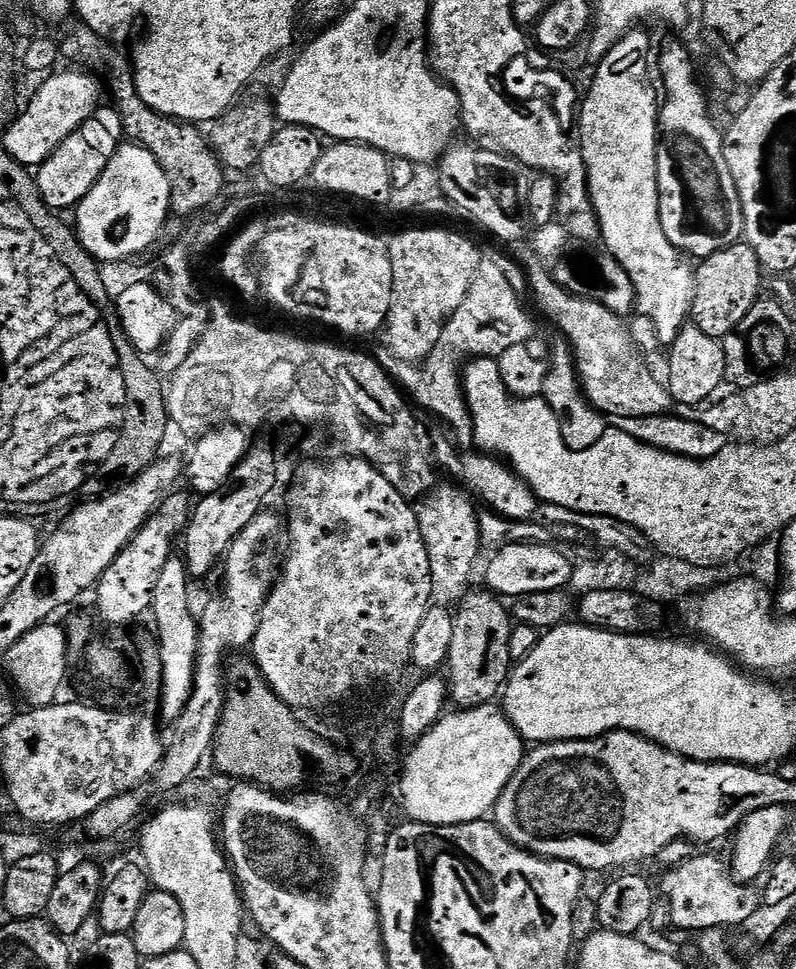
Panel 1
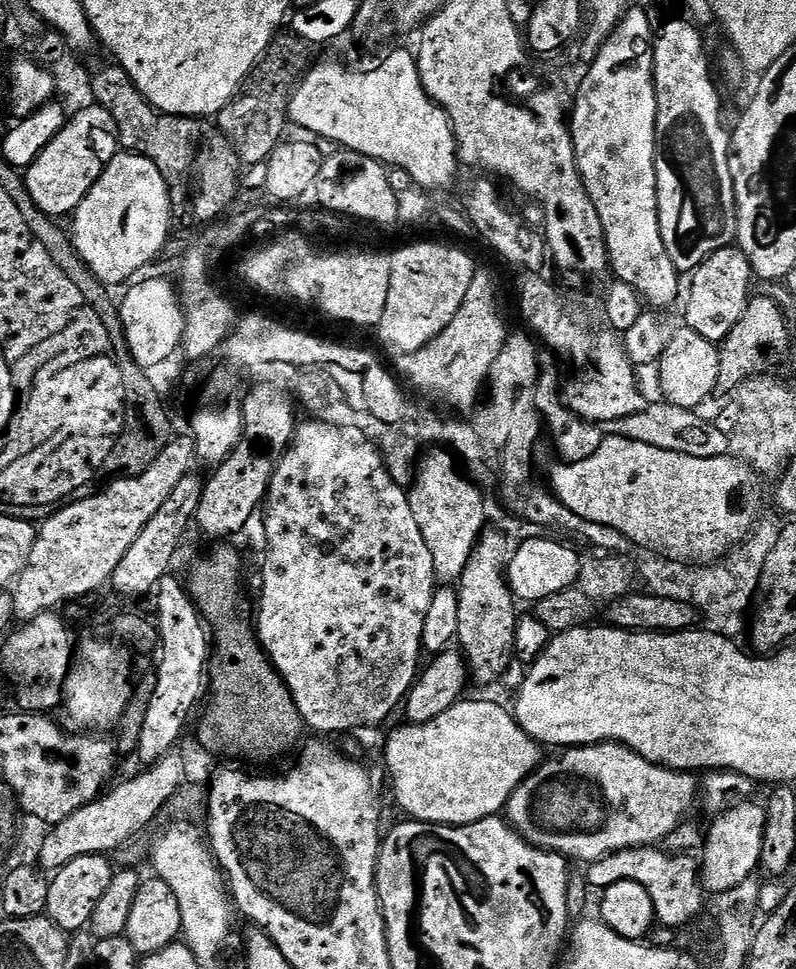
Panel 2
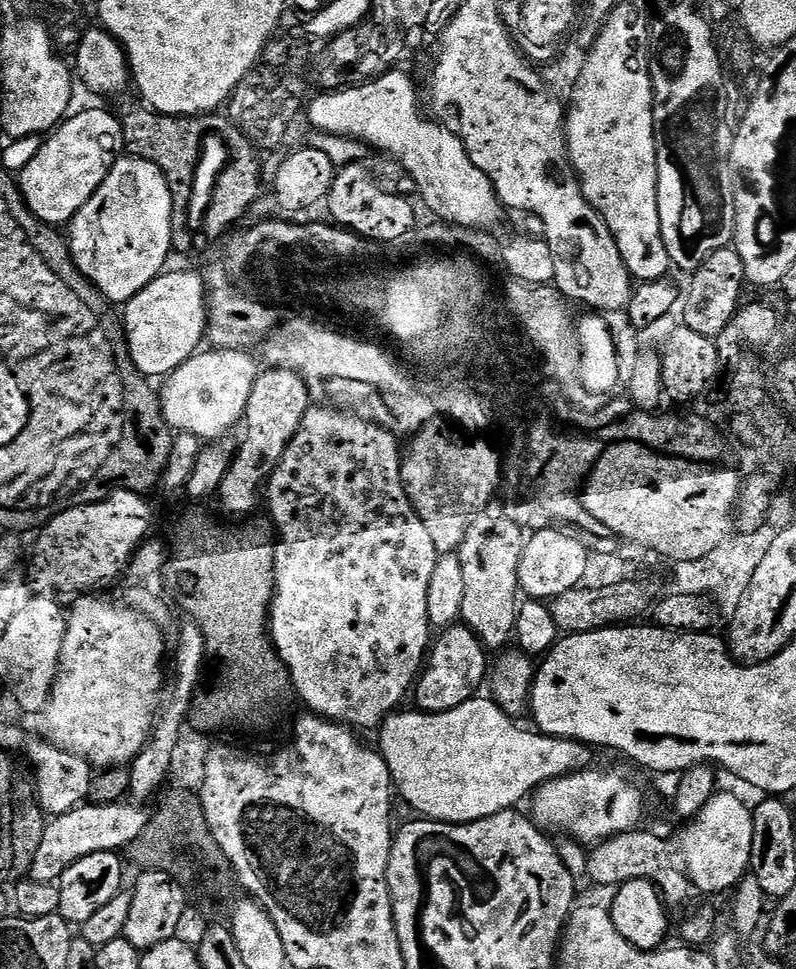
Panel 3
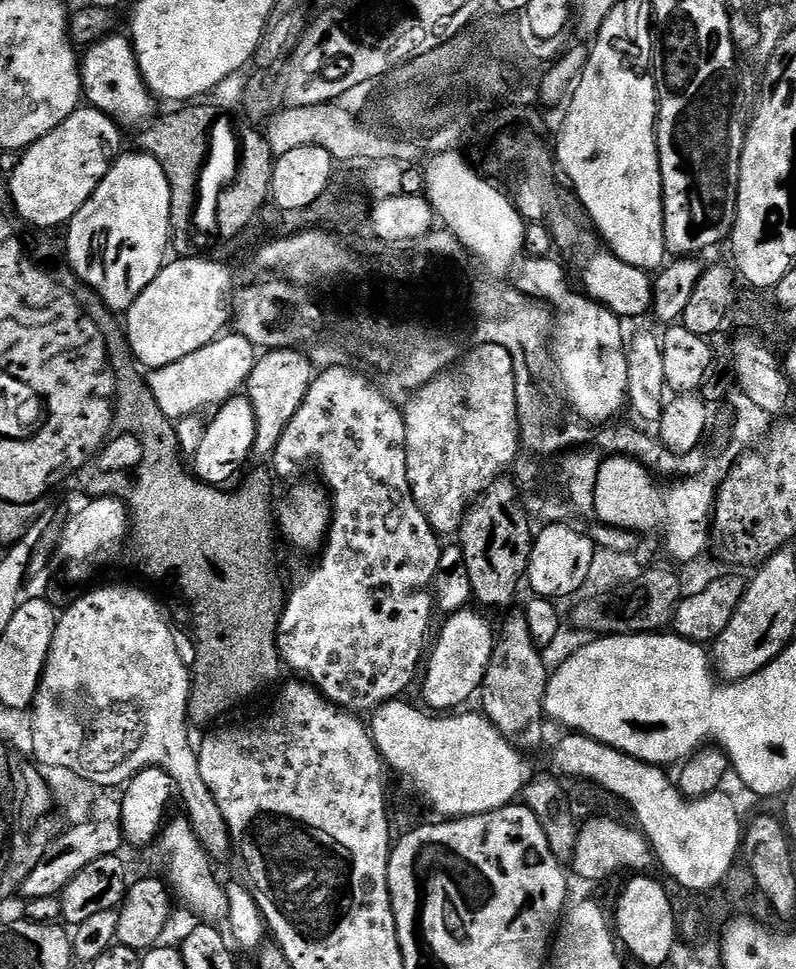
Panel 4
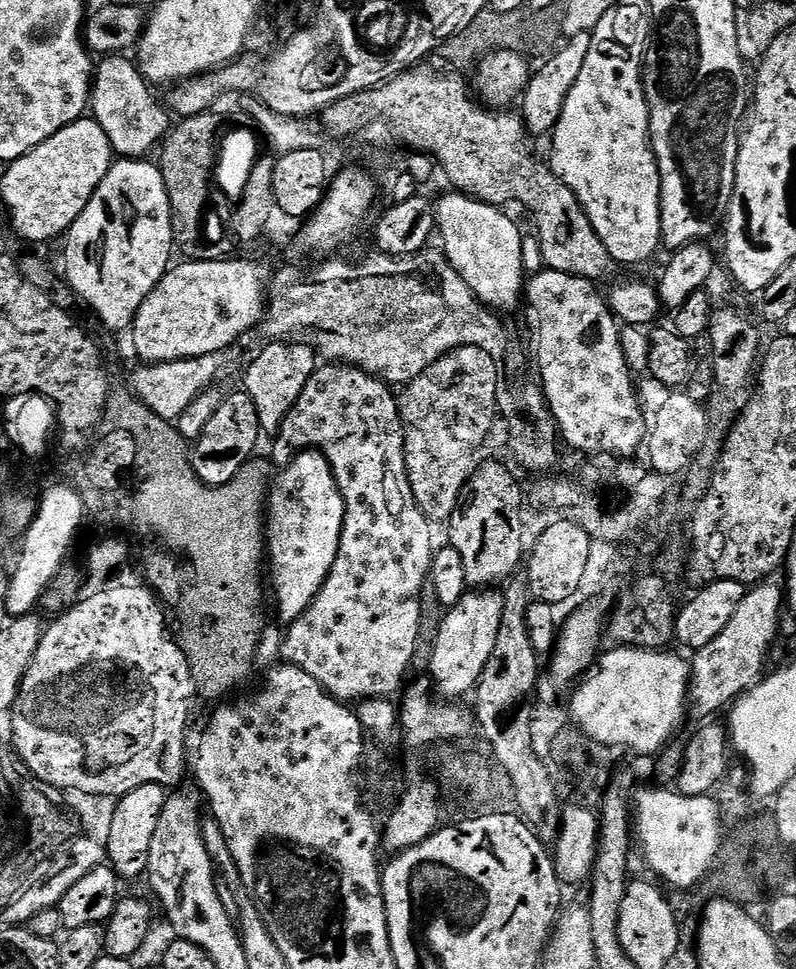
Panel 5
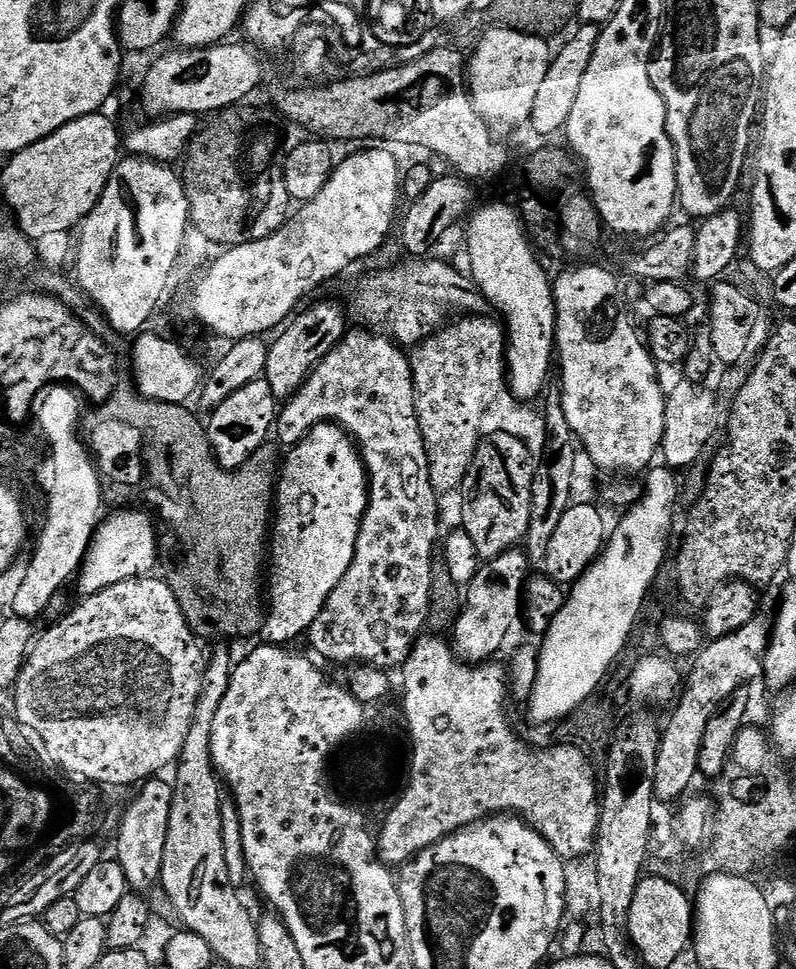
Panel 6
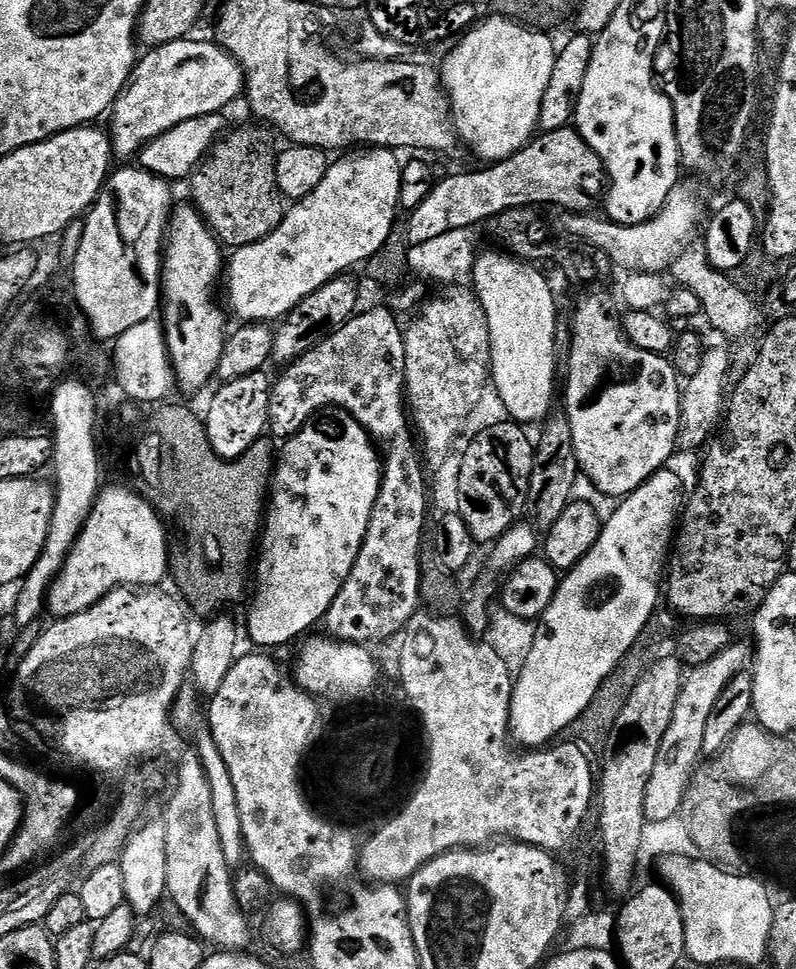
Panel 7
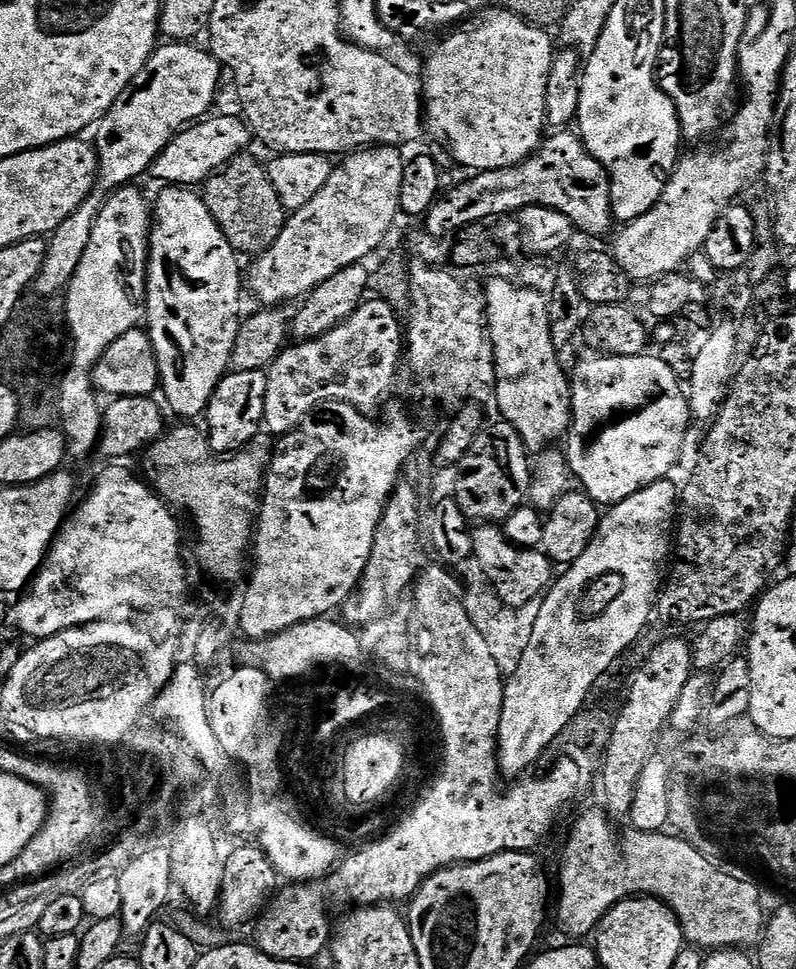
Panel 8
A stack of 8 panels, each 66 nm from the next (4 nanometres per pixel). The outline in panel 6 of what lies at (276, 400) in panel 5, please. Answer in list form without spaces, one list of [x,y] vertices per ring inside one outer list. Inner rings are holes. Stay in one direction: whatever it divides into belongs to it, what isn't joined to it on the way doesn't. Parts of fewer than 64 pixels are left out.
[[[316,304],[313,308],[306,308],[279,333],[281,336],[276,341],[272,340],[268,344],[268,357],[262,379],[280,402],[287,401],[289,397],[295,395],[319,361],[336,347],[346,333],[346,325],[344,326],[346,312],[343,307],[340,309],[336,304]]]

